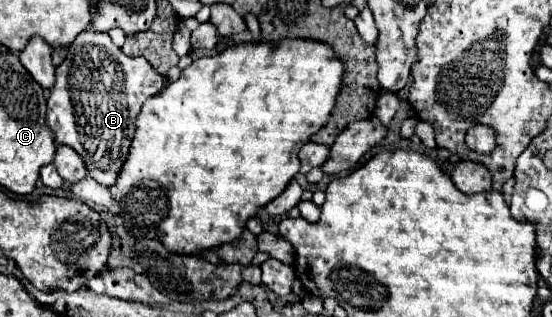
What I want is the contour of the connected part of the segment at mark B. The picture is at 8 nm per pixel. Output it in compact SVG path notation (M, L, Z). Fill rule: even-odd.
M85 30L81 32L73 44L69 44L65 60L55 70L55 84L49 90L47 98L47 126L51 128L57 144L69 144L85 162L87 172L101 186L111 188L119 178L119 168L123 168L127 160L127 152L131 148L135 136L135 120L143 106L143 102L161 92L165 80L151 64L143 58L125 56L109 38L109 34Z

